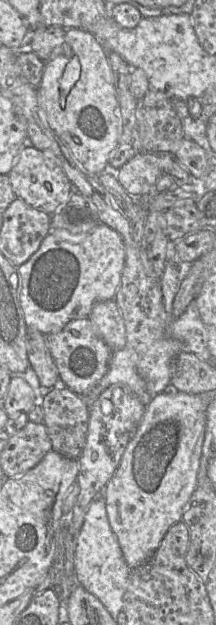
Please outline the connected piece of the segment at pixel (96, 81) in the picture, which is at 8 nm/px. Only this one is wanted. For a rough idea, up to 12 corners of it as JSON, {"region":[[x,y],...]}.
{"region":[[66,29],[39,119],[89,173],[108,170],[119,104],[108,53]]}

